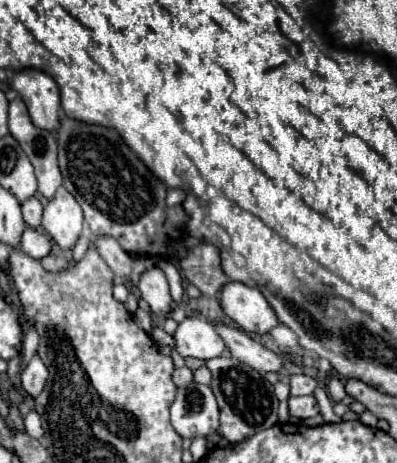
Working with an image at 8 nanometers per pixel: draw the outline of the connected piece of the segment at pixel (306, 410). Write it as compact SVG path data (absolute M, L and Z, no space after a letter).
M299 396L299 398L289 398L289 412L291 416L305 420L315 414L319 414L319 404L315 396Z

